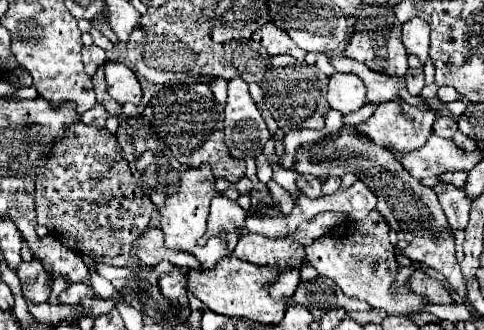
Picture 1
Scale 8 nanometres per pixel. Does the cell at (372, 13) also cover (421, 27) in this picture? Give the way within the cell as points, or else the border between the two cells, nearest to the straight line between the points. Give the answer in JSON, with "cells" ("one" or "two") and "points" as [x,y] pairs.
{"cells":"two","points":[[402,23],[401,40],[403,41],[405,50],[407,51],[408,55]]}

